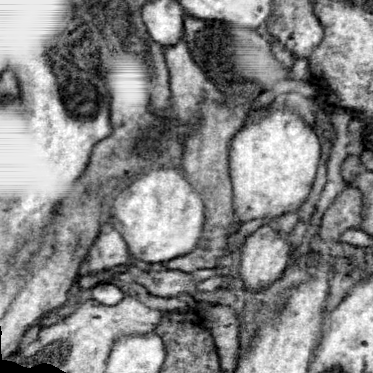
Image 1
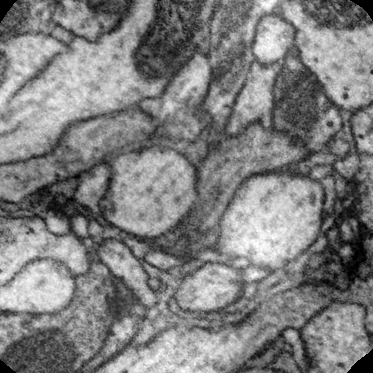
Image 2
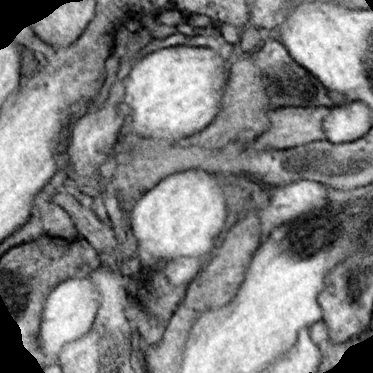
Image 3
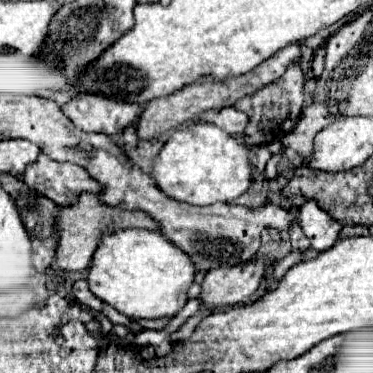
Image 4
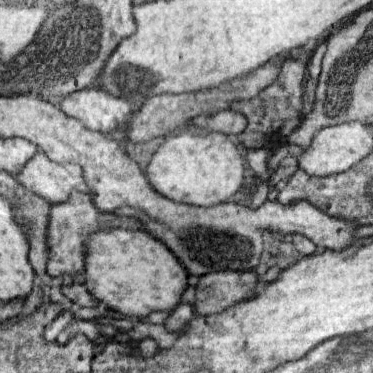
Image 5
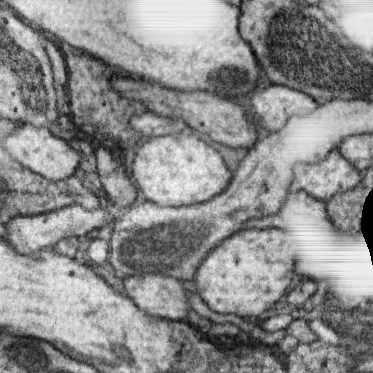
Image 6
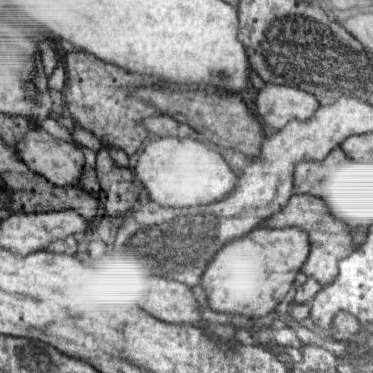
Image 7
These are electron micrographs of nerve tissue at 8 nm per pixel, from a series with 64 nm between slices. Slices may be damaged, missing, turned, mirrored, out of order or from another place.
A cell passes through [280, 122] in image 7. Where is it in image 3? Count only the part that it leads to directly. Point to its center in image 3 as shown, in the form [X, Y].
[288, 201]

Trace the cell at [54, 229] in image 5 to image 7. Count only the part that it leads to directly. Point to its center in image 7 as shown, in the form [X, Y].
[329, 240]

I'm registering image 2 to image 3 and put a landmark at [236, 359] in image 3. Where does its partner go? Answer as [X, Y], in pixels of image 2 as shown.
[23, 112]

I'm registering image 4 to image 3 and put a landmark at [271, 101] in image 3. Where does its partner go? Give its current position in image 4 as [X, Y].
[70, 215]

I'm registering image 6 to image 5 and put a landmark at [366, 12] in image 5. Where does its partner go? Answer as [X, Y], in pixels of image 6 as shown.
[6, 12]

